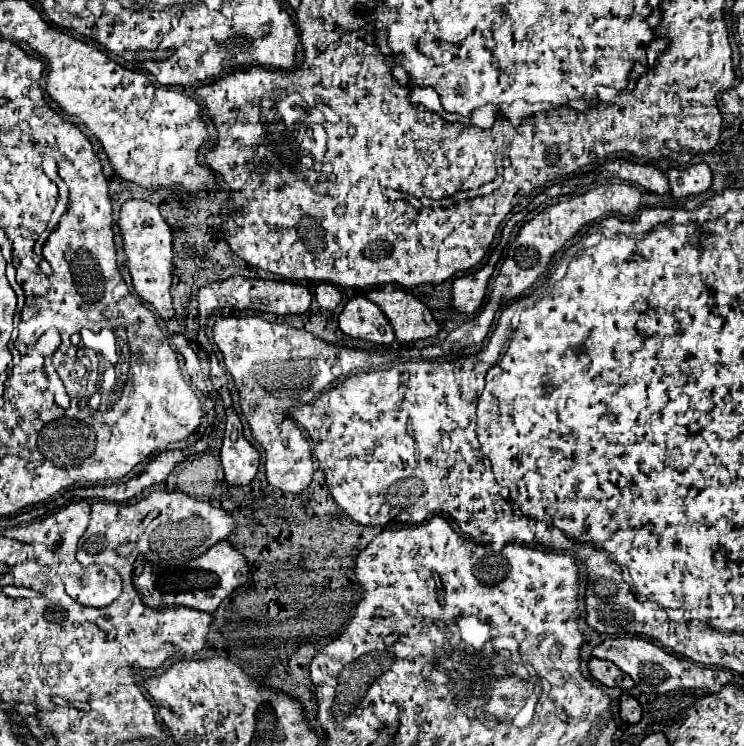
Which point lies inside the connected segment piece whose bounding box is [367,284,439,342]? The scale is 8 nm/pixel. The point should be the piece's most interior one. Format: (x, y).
(411, 320)

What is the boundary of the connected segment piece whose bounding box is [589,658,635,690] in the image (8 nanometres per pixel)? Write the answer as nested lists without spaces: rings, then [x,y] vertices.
[[[591,658],[589,662],[589,670],[591,674],[603,684],[603,686],[615,686],[615,688],[621,688],[621,690],[631,690],[635,684],[633,680],[621,672],[613,662],[609,660],[601,660],[601,658]]]

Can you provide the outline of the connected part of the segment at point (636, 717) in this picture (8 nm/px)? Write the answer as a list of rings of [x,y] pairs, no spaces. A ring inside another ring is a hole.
[[[621,694],[621,702],[619,702],[619,714],[625,722],[629,724],[637,724],[641,720],[641,706],[639,702],[631,696],[631,694]]]

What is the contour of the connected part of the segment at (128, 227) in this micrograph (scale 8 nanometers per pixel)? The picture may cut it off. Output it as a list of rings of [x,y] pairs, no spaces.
[[[129,200],[121,208],[119,228],[125,242],[125,254],[129,258],[129,272],[133,278],[135,292],[149,304],[155,304],[155,310],[159,316],[163,316],[169,334],[171,334],[173,346],[183,354],[187,372],[193,376],[199,370],[199,358],[191,350],[189,342],[181,336],[181,326],[177,324],[173,302],[171,302],[171,282],[173,282],[173,240],[171,240],[171,226],[165,222],[165,218],[159,214],[159,208],[147,200]]]

